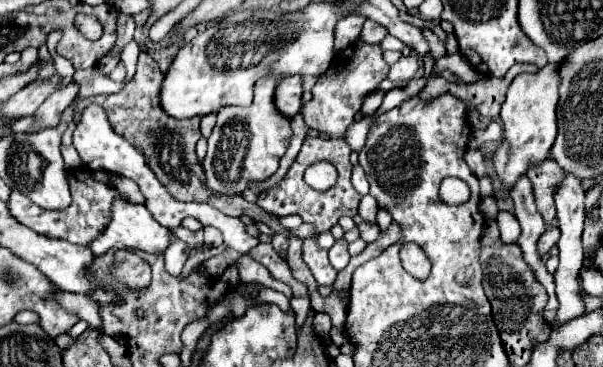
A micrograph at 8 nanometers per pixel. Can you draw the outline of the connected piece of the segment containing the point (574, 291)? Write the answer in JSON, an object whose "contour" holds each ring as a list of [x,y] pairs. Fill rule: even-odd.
{"contour":[[[565,176],[565,182],[559,186],[559,192],[555,194],[555,204],[557,204],[557,218],[559,218],[559,230],[561,238],[557,242],[559,250],[559,266],[555,276],[555,290],[557,290],[557,300],[559,300],[559,310],[553,320],[553,328],[559,324],[565,324],[573,318],[581,318],[585,314],[585,302],[581,296],[581,284],[579,284],[579,272],[583,268],[583,244],[581,244],[581,234],[585,226],[585,190],[581,180],[575,180],[575,176]]]}

